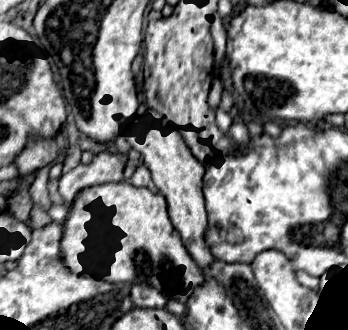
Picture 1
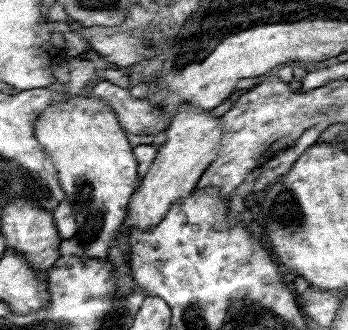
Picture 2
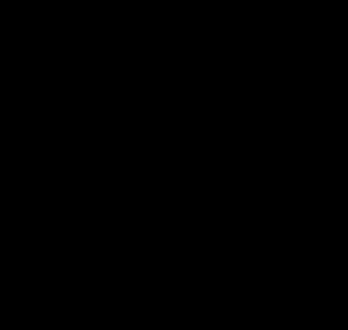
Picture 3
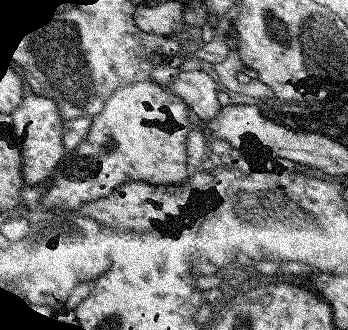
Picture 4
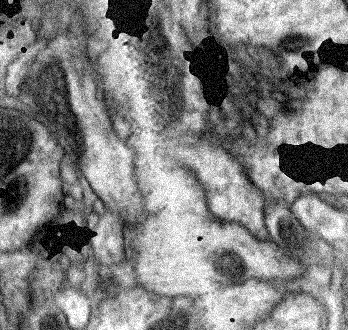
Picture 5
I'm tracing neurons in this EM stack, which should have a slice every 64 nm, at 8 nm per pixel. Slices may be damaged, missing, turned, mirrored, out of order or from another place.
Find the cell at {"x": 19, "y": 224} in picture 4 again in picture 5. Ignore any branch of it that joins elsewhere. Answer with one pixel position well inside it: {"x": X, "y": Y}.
{"x": 322, "y": 275}

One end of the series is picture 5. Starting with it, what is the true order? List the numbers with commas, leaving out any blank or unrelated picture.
5, 4, 1, 2

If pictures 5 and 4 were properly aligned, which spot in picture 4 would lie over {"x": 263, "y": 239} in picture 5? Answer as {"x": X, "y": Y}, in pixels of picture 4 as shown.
{"x": 80, "y": 208}

